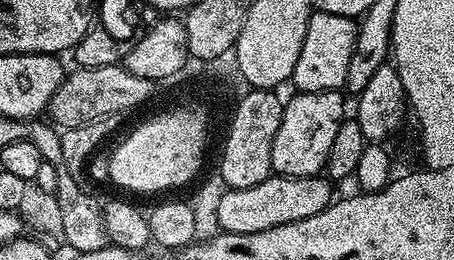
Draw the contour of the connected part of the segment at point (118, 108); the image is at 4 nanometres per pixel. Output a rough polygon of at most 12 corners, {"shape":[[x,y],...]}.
{"shape":[[120,64],[77,67],[52,95],[61,129],[148,100],[153,81]]}

